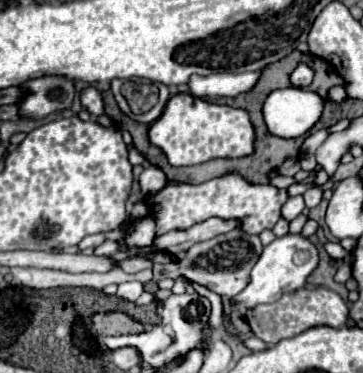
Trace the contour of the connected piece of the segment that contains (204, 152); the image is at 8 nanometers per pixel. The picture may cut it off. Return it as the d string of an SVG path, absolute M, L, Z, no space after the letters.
M176 94L168 100L162 116L150 128L150 142L168 156L172 166L194 166L214 158L240 158L254 152L254 128L246 110L220 106Z

